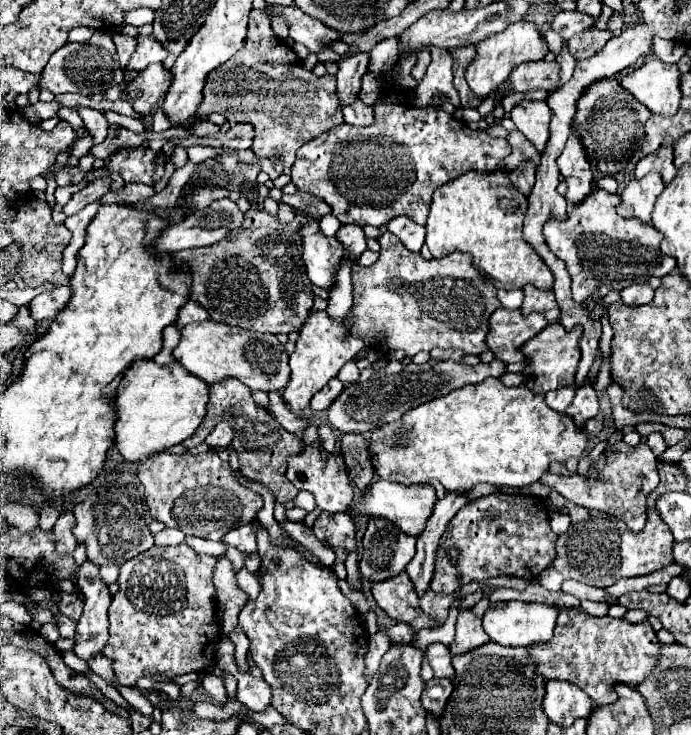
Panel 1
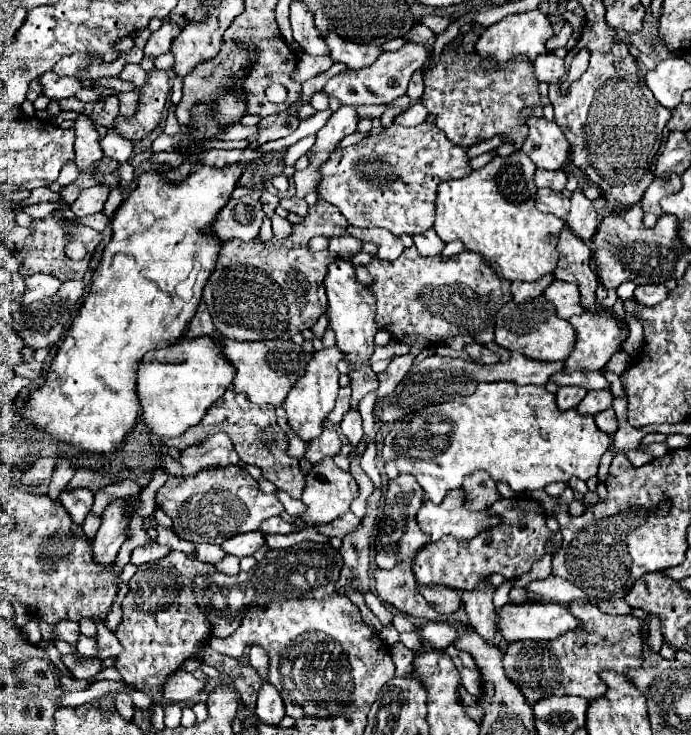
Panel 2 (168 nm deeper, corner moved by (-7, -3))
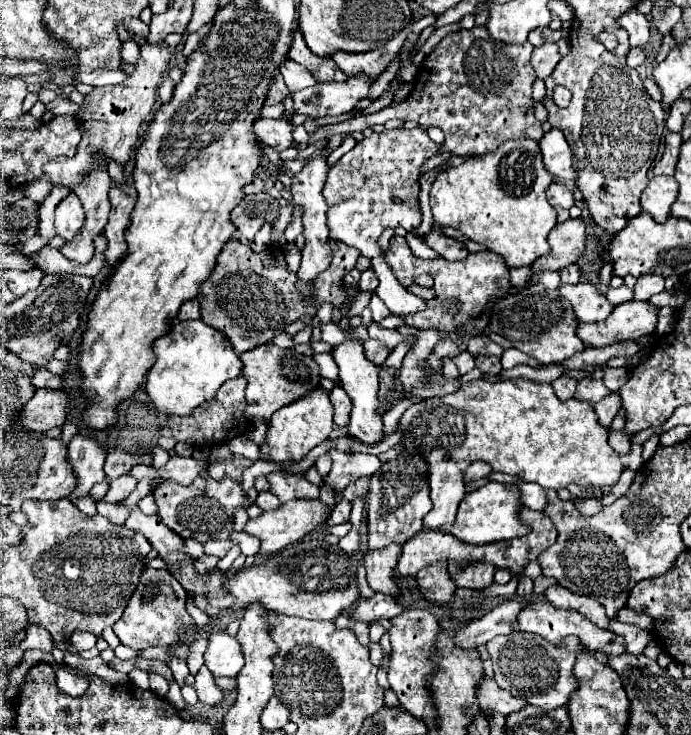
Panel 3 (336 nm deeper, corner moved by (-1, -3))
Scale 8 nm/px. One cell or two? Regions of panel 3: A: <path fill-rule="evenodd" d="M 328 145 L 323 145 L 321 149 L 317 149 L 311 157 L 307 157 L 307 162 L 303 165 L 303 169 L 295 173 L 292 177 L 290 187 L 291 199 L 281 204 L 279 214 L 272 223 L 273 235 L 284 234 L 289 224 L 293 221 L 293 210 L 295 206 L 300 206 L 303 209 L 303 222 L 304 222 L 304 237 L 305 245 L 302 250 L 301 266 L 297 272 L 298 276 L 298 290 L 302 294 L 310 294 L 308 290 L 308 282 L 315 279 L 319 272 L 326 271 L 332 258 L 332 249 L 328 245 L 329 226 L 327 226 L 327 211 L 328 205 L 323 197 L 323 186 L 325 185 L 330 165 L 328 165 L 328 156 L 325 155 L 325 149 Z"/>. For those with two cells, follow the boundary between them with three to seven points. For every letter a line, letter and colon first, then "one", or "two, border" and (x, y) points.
A: one

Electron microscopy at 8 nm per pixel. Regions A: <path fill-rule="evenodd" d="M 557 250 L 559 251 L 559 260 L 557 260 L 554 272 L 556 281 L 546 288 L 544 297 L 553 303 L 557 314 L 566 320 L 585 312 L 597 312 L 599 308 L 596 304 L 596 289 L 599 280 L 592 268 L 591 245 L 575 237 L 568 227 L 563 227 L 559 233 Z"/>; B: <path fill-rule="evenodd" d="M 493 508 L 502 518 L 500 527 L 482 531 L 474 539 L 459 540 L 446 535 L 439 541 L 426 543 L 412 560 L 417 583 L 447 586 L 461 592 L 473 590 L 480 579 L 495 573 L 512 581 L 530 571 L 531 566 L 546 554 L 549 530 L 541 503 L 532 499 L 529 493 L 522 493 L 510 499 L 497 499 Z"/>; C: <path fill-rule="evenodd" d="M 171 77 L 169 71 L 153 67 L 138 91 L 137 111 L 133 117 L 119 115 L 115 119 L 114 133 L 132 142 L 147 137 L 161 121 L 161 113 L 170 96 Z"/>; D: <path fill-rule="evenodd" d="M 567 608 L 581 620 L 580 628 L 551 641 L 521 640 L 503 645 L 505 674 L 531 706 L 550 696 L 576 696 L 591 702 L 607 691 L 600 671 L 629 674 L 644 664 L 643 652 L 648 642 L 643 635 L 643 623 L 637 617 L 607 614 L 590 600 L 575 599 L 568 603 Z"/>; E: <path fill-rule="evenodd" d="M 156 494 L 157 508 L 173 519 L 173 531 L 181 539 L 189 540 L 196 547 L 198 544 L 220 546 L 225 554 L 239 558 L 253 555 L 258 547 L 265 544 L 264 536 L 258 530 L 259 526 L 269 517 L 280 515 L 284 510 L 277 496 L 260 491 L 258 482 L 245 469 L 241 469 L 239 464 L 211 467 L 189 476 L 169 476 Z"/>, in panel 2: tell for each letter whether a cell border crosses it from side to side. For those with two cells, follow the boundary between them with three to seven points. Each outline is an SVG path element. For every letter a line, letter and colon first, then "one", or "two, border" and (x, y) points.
A: two, border (556, 280), (562, 279), (573, 282), (578, 287), (581, 303), (588, 311)
B: one
C: one
D: one
E: two, border (257, 530), (237, 533), (219, 545)

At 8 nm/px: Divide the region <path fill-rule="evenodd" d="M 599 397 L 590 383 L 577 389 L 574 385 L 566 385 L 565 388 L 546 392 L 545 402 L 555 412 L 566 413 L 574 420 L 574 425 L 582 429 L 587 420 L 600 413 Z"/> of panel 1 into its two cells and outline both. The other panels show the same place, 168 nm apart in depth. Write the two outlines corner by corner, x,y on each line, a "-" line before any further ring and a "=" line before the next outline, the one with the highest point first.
590,383
577,388
574,399
565,411
567,416
574,420
574,425
577,428
582,429
587,420
595,418
600,413
599,397
=
566,385
565,388
557,388
545,393
545,402
555,412
565,413
576,395
577,389
574,385

